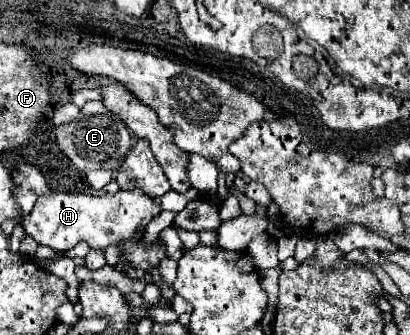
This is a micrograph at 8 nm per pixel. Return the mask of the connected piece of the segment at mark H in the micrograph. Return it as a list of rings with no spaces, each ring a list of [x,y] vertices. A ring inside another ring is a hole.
[[[142,190],[116,192],[116,194],[74,194],[74,192],[54,192],[42,194],[34,204],[32,212],[24,216],[22,228],[38,244],[48,246],[56,252],[66,252],[78,242],[86,242],[90,248],[106,248],[110,244],[120,246],[120,256],[132,266],[144,272],[150,272],[152,266],[158,266],[166,258],[166,248],[158,238],[150,248],[144,242],[146,224],[160,214],[160,206]],[[140,234],[140,238],[134,238]]]

